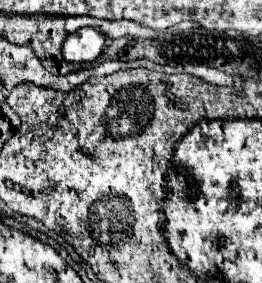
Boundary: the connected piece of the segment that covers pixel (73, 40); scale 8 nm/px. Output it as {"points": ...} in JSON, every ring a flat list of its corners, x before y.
{"points":[[81,28,69,34,63,42,61,54,65,62,93,62,105,46,105,36,95,28]]}

